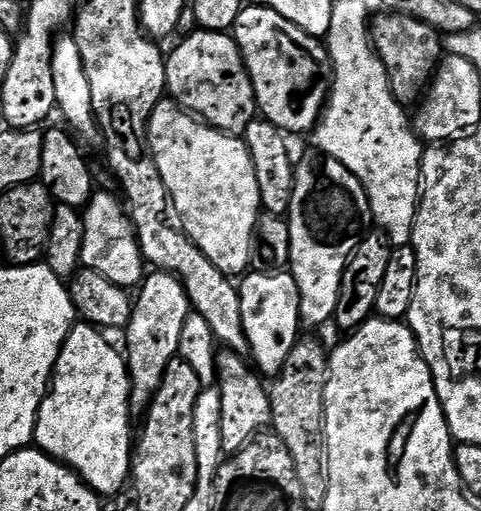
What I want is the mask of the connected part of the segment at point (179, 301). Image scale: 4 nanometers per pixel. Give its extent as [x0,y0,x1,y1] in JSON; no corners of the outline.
[123,272,190,415]

